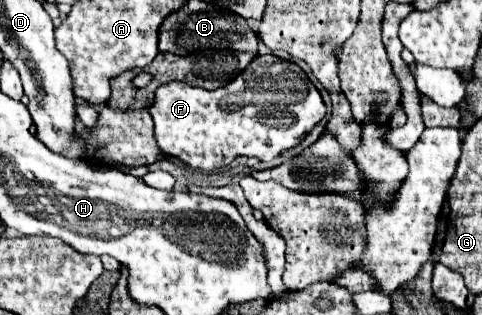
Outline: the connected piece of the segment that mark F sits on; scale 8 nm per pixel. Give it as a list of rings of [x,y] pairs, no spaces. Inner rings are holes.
[[[256,55],[246,67],[246,71],[242,71],[236,79],[232,79],[228,85],[216,91],[190,87],[188,83],[180,83],[180,81],[168,81],[156,89],[154,101],[146,109],[154,119],[154,139],[158,149],[166,157],[178,159],[184,165],[206,173],[214,173],[228,167],[240,155],[258,157],[260,161],[272,161],[282,151],[292,149],[300,141],[304,141],[304,137],[312,131],[312,127],[326,115],[326,105],[322,103],[322,97],[318,89],[312,85],[312,81],[302,75],[302,69],[296,63],[284,61],[276,55]],[[258,85],[268,85],[268,89],[270,85],[308,85],[308,91],[302,93],[308,97],[302,99],[300,103],[272,103],[262,97],[270,93],[264,93],[266,89]]]

